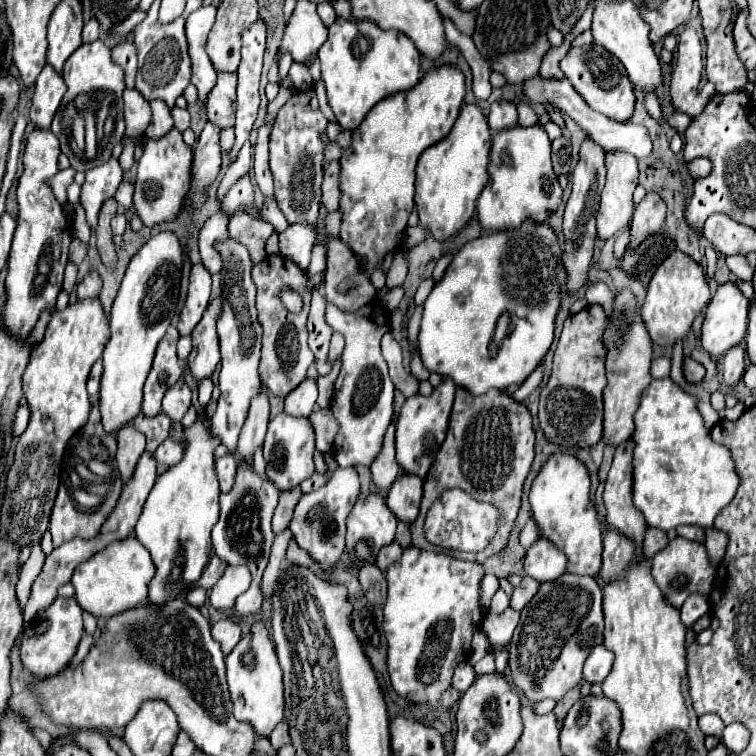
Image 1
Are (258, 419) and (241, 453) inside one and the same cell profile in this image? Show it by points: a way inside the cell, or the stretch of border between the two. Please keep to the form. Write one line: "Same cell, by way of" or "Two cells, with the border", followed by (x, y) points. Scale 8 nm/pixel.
Same cell, by way of (249, 431)

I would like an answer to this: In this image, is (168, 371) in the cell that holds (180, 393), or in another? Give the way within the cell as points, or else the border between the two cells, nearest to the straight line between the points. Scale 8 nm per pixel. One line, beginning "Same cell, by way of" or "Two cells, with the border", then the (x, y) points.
Two cells, with the border (162, 412), (162, 403), (164, 395), (170, 390), (170, 387), (173, 387), (182, 377)

